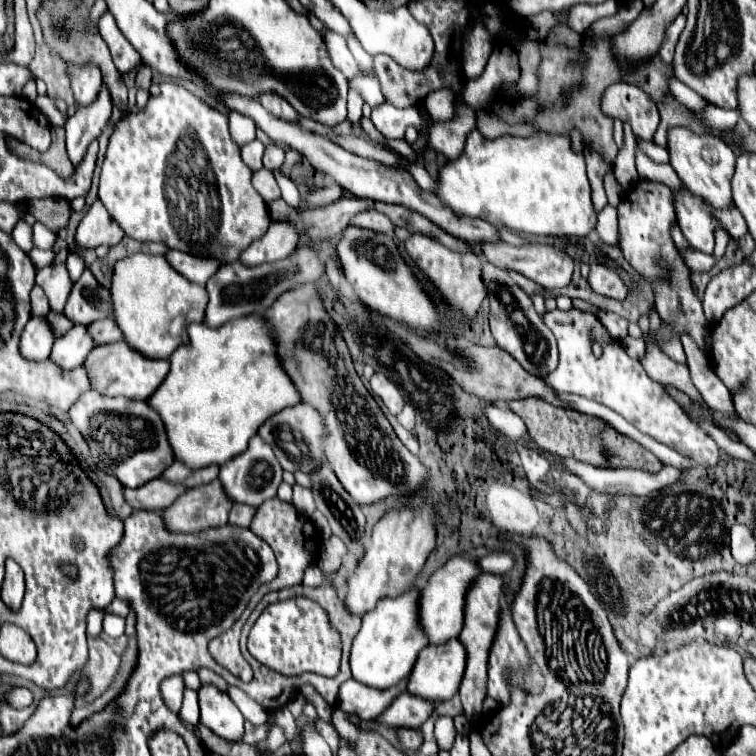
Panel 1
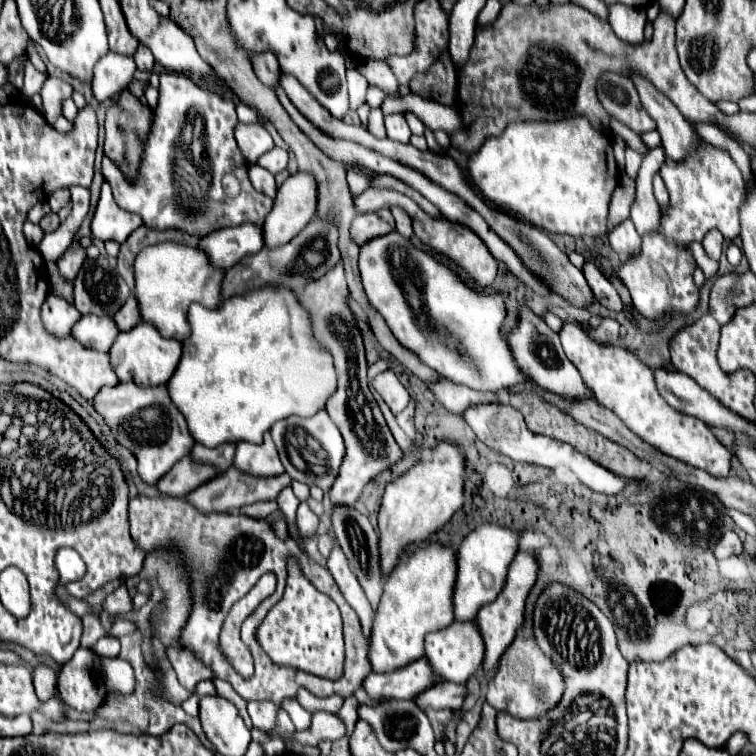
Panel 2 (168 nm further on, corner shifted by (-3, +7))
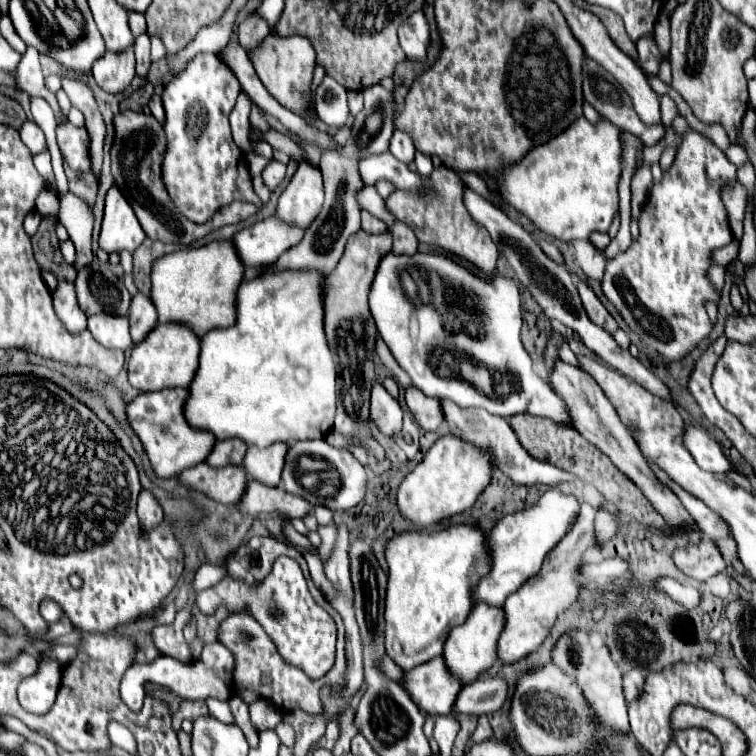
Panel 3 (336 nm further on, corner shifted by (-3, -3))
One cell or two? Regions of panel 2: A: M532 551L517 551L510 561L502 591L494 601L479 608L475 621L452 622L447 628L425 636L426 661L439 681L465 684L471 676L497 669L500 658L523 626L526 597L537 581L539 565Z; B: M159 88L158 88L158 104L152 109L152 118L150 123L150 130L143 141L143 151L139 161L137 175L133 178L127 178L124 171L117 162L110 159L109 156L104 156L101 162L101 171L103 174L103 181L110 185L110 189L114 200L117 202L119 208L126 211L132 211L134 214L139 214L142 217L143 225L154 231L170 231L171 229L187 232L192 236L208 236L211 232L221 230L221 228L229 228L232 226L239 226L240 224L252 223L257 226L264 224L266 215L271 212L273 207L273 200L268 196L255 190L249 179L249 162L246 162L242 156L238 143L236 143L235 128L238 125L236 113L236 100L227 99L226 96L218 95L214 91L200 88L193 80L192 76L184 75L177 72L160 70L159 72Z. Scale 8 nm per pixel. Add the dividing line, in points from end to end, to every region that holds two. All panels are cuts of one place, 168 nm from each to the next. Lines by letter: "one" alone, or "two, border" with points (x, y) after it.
A: two, border (475, 621), (474, 623), (480, 632), (484, 648), (480, 671)
B: one

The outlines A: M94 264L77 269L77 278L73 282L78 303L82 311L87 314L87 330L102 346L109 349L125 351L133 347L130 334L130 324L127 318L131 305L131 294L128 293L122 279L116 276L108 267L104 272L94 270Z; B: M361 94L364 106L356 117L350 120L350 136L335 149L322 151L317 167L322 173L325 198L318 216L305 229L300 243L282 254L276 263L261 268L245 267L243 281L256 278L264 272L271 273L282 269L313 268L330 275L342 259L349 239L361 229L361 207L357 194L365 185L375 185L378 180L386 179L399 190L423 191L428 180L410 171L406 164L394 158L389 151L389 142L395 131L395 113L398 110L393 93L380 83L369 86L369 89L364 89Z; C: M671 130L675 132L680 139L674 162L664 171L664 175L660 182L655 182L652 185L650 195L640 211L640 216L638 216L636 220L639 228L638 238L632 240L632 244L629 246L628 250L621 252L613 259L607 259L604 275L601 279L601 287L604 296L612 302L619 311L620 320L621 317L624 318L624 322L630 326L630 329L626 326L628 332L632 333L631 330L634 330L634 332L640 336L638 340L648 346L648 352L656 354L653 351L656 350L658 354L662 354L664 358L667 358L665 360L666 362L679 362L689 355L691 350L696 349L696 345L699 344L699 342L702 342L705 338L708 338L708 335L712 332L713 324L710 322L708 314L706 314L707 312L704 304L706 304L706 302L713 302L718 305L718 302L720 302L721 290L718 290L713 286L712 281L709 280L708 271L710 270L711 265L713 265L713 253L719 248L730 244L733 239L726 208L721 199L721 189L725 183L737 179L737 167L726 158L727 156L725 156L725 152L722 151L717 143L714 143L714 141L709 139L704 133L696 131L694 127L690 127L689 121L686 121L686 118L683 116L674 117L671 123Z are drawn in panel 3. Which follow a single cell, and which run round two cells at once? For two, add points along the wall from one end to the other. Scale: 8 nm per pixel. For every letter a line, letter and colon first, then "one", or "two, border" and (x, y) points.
A: two, border (87, 316), (99, 312), (126, 316)
B: two, border (388, 151), (367, 155), (359, 163), (359, 173), (365, 184)
C: one

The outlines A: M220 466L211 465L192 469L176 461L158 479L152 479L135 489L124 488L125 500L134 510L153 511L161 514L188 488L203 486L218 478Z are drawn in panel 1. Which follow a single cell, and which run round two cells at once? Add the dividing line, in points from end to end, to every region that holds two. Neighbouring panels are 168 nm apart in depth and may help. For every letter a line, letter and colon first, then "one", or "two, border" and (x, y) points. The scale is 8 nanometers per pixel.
A: two, border (161, 478), (184, 485), (187, 488)

